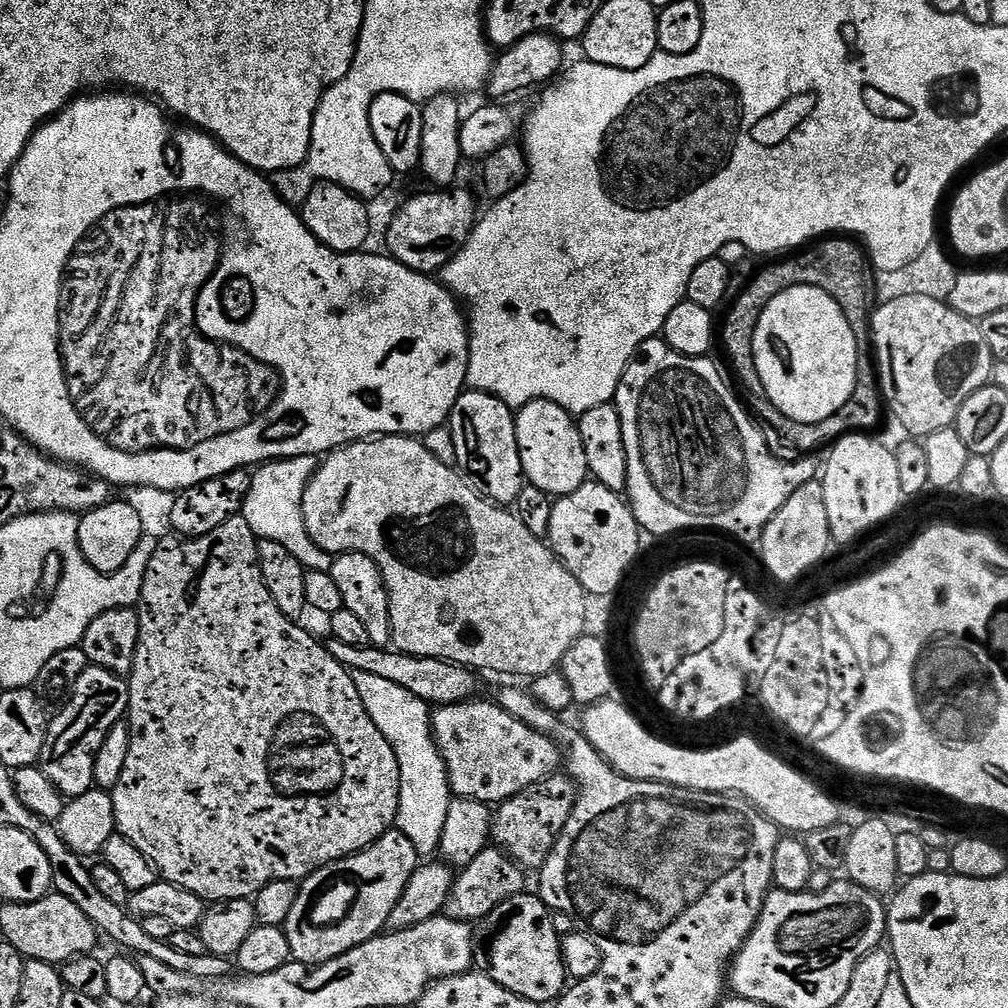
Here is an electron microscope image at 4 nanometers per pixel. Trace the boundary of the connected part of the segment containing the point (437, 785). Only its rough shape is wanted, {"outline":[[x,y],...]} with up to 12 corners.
{"outline":[[378,674],[352,681],[398,758],[395,827],[440,847],[454,797],[430,706]]}

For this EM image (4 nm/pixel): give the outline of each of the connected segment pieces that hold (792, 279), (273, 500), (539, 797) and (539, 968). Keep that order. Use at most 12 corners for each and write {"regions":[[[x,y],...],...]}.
{"regions":[[[824,238],[762,269],[718,340],[753,401],[762,310],[794,286],[826,290],[858,342],[856,384],[878,378],[861,245]],[[315,456],[273,460],[252,475],[242,515],[304,569],[331,572],[302,514]],[[567,774],[495,809],[491,843],[525,870],[543,868],[574,810]],[[511,896],[475,925],[474,964],[538,1006],[570,980],[552,909]]]}

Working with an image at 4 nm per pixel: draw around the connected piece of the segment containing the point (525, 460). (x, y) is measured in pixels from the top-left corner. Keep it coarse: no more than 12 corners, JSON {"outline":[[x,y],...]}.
{"outline":[[549,400],[515,413],[527,483],[553,498],[589,483],[579,423]]}

